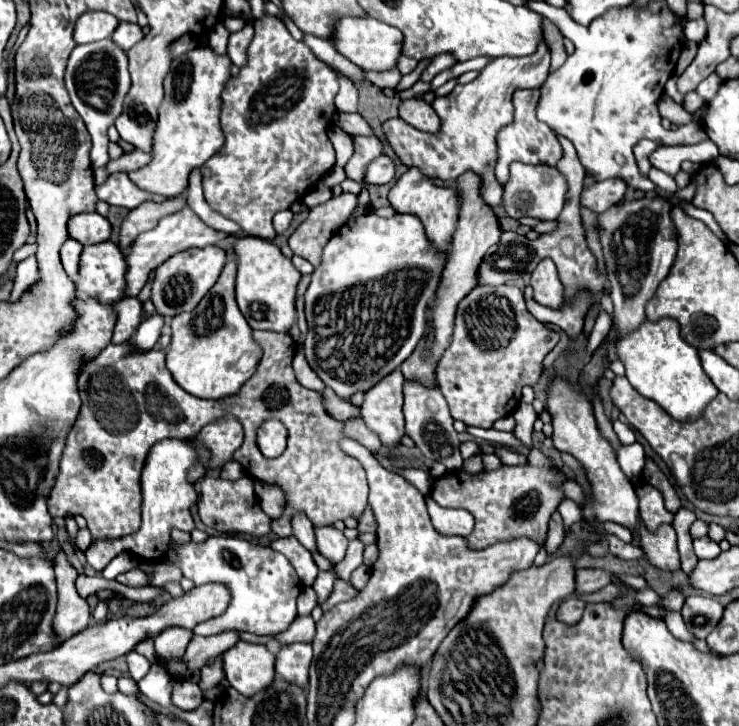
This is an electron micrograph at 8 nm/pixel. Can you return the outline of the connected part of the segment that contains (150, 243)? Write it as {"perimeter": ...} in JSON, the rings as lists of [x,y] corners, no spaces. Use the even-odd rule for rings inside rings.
{"perimeter":[[[182,208],[180,212],[174,212],[166,218],[162,218],[158,222],[158,226],[154,230],[148,230],[144,234],[140,234],[134,244],[132,244],[132,252],[126,256],[128,260],[128,272],[126,272],[126,280],[128,280],[128,296],[138,296],[138,292],[142,290],[142,286],[148,280],[148,272],[152,272],[154,268],[158,268],[166,258],[170,258],[176,252],[182,252],[186,248],[204,248],[210,244],[216,244],[218,240],[226,238],[226,232],[218,232],[214,228],[210,228],[206,222],[200,220],[200,216],[192,210],[192,208]]]}

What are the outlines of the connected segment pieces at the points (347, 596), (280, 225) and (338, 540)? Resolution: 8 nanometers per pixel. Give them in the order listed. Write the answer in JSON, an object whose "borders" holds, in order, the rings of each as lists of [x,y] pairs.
{"borders":[[[[336,584],[336,588],[334,588],[334,592],[332,592],[332,596],[320,606],[324,612],[328,612],[328,610],[332,610],[336,604],[340,604],[340,602],[346,602],[346,600],[352,600],[354,596],[358,594],[358,590],[356,588],[352,588],[350,584]]],[[[280,210],[280,212],[276,212],[276,216],[274,216],[274,228],[276,228],[276,232],[278,234],[282,234],[282,232],[286,232],[288,230],[288,226],[290,226],[290,222],[292,222],[292,212],[290,210]]],[[[332,526],[316,528],[316,542],[318,542],[318,552],[322,556],[326,556],[332,564],[338,564],[338,562],[344,560],[348,540],[342,532],[334,530]]]]}

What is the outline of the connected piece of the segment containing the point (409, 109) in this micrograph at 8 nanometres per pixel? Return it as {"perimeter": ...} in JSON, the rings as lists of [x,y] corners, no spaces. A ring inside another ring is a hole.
{"perimeter":[[[410,98],[400,102],[400,118],[408,122],[410,126],[434,134],[440,128],[440,118],[434,112],[432,104],[428,104],[424,98]]]}

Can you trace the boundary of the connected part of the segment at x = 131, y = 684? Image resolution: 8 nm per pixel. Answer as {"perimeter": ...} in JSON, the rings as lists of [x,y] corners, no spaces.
{"perimeter":[[[126,676],[118,678],[118,690],[120,690],[122,694],[126,694],[126,696],[130,696],[130,698],[136,698],[136,700],[140,700],[140,702],[142,702],[142,698],[140,698],[140,688],[138,688],[138,682],[136,682],[136,680],[132,680],[132,678],[126,678]]]}

